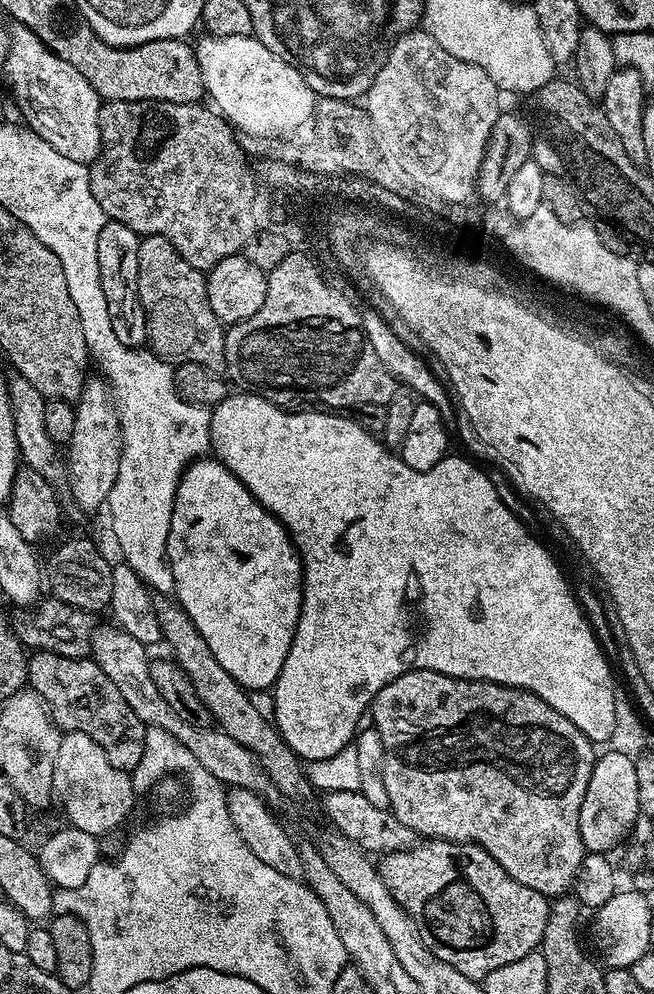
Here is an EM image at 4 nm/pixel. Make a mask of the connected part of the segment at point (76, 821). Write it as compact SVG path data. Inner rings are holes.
M66 732L61 735L60 745L58 746L58 759L54 761L54 782L52 790L55 799L60 799L60 804L64 807L64 812L68 815L67 823L73 828L84 830L87 834L97 838L104 838L107 832L112 832L128 815L132 812L132 806L138 799L138 793L132 786L131 775L118 766L110 766L110 758L90 734L81 732Z

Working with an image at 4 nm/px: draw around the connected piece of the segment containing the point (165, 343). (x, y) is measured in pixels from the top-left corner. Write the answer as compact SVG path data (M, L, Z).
M143 237L138 246L138 294L144 307L147 347L154 355L173 365L198 362L210 370L223 373L226 368L225 325L210 310L205 273L200 272L166 238Z

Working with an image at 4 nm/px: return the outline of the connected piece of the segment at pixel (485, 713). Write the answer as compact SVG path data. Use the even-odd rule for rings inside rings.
M410 670L378 690L370 705L370 724L382 738L386 794L390 794L388 808L396 815L398 822L402 822L402 826L410 826L410 830L414 830L420 838L453 840L482 846L498 862L498 866L502 866L502 870L506 870L506 874L514 878L514 882L522 882L522 886L530 886L530 890L538 890L538 894L543 896L562 896L573 887L576 871L586 854L579 834L579 811L582 809L583 795L590 783L598 752L592 740L586 738L586 734L582 734L582 730L578 730L578 726L574 726L570 718L558 714L554 706L542 702L542 698L538 698L533 692L521 692L518 688L485 680L454 678L438 674L434 670Z

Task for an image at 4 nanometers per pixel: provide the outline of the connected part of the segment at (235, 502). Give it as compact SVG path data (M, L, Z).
M215 458L193 460L180 475L174 506L170 514L170 534L166 542L166 554L168 565L172 567L174 574L175 599L180 607L186 610L194 626L198 626L202 638L206 638L206 646L210 646L214 658L218 658L222 670L226 670L226 674L233 676L245 690L256 693L262 691L263 688L271 689L282 670L282 662L286 662L286 654L290 650L290 642L294 638L294 630L298 626L300 617L300 607L304 601L304 568L300 565L300 554L296 551L296 546L285 530L283 522L272 512L267 512L250 494L248 487L225 464Z

